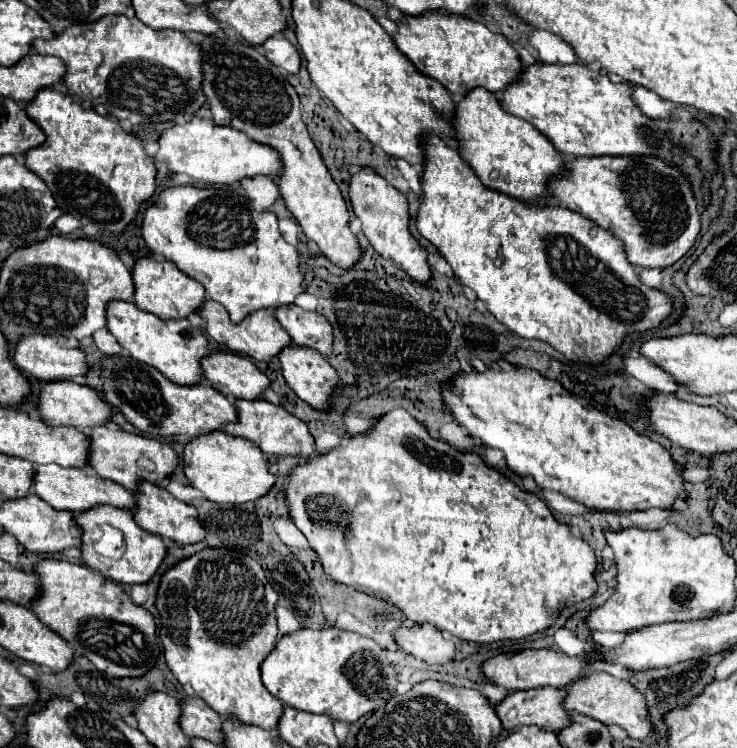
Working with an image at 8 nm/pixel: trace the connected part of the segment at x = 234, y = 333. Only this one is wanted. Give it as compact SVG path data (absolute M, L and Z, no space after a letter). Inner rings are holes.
M212 304L202 306L198 310L198 314L206 322L208 336L212 336L218 344L224 344L228 350L238 352L238 354L252 356L254 360L260 360L260 362L270 362L272 356L276 356L284 346L288 346L292 342L290 336L286 336L286 330L278 324L278 320L272 316L270 310L252 312L252 314L248 314L238 324L230 322L230 318L226 316L226 308L222 308L222 304L220 304L220 308L218 306L212 306Z

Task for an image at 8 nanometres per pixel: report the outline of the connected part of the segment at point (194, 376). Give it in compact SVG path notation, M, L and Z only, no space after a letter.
M112 300L106 308L106 328L114 334L118 344L138 362L150 364L166 378L178 384L194 384L202 380L200 358L208 354L208 340L200 330L192 330L186 318L162 320L150 312L138 310L134 302Z

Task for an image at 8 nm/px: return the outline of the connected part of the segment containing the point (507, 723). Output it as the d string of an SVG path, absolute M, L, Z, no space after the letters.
M544 686L536 690L512 692L494 704L494 710L506 730L538 726L556 732L568 724L568 712L562 708L562 700L564 690Z

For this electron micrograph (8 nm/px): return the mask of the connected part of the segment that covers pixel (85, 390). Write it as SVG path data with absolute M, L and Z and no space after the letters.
M50 380L42 382L40 396L38 396L38 412L42 420L50 426L74 426L78 430L92 430L94 426L102 426L112 418L112 410L106 402L98 398L98 394L80 382L74 380Z

